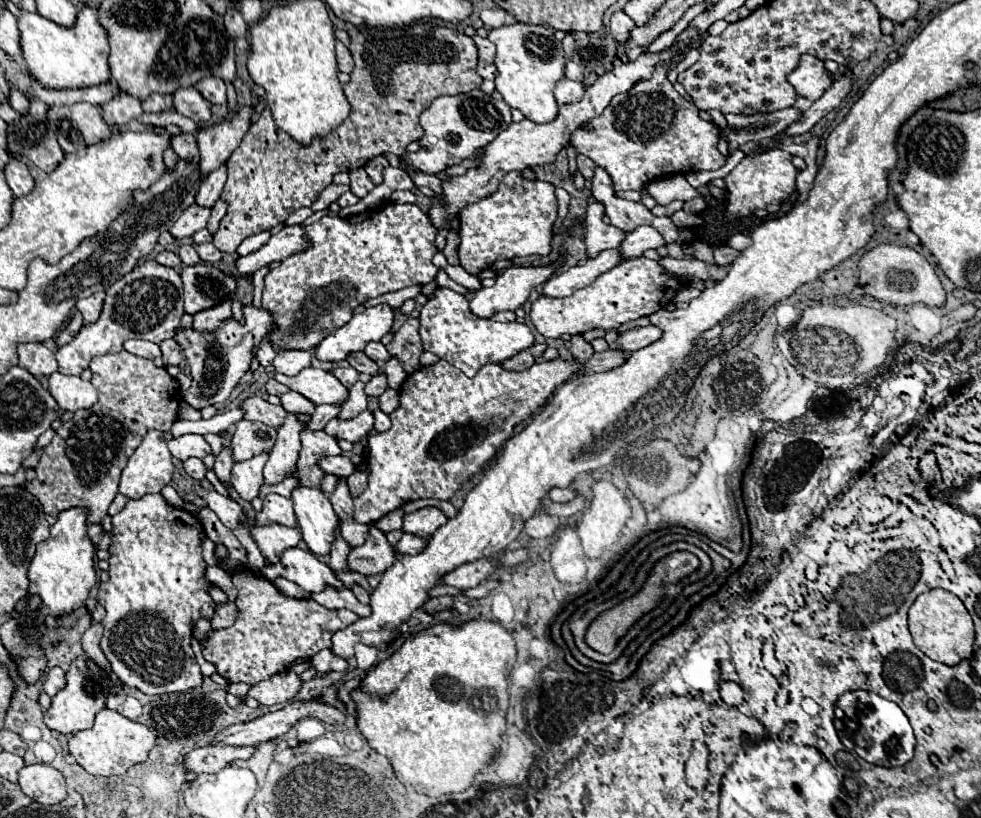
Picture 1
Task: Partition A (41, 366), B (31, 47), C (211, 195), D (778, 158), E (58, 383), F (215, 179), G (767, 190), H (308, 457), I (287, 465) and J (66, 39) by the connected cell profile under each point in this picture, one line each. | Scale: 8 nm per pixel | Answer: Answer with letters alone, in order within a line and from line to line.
A
B J
C F
D G
E
H
I

